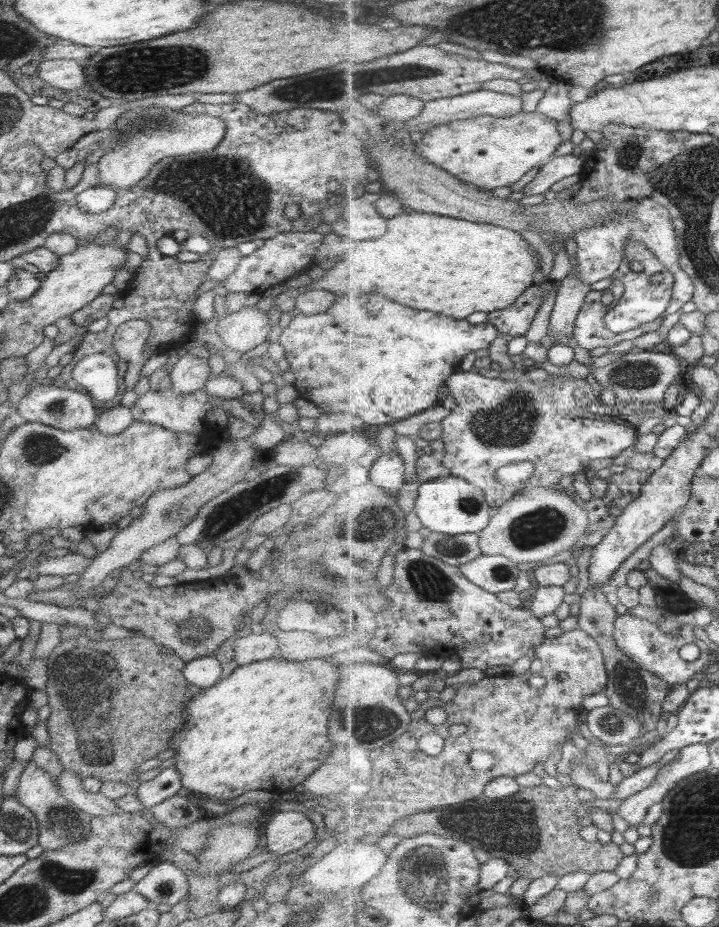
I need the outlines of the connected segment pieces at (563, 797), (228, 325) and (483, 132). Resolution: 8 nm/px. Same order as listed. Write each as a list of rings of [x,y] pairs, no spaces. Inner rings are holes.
[[[574,782],[564,785],[559,789],[552,789],[547,785],[540,785],[535,788],[521,787],[520,792],[512,796],[501,799],[490,799],[482,797],[480,799],[469,800],[449,807],[441,807],[432,812],[424,812],[404,820],[404,824],[396,824],[392,834],[400,834],[404,839],[412,839],[414,836],[421,836],[425,833],[437,833],[438,835],[451,837],[460,841],[473,844],[476,848],[483,848],[491,853],[494,858],[507,860],[517,877],[523,875],[524,878],[538,880],[549,874],[566,876],[577,870],[583,870],[590,874],[616,870],[620,862],[626,858],[622,848],[611,843],[588,842],[582,838],[583,820],[578,816],[578,803],[582,802],[578,796],[580,787]]]
[[[251,302],[219,319],[216,332],[224,349],[243,354],[268,342],[272,328],[270,324],[268,313],[256,308],[256,304]]]
[[[537,110],[510,118],[479,116],[431,128],[417,138],[416,152],[450,174],[493,192],[520,182],[542,160],[554,157],[562,144],[564,138],[558,130],[558,120]]]

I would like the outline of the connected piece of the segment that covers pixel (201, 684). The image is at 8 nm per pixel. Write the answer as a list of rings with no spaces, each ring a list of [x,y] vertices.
[[[203,656],[185,663],[183,676],[186,681],[196,688],[211,688],[220,682],[222,666],[215,656]]]

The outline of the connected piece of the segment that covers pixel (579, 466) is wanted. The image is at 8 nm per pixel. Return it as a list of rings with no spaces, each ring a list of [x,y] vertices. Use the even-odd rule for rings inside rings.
[[[476,369],[470,371],[459,370],[448,382],[450,393],[457,401],[457,408],[445,418],[441,424],[444,428],[442,439],[446,444],[443,463],[451,470],[451,474],[462,476],[479,488],[486,488],[490,492],[493,504],[504,505],[510,501],[506,496],[506,484],[498,478],[498,471],[510,464],[530,461],[536,465],[535,477],[532,484],[538,487],[560,487],[560,482],[568,474],[585,472],[594,460],[602,458],[616,458],[620,452],[632,448],[638,442],[636,425],[629,422],[620,413],[611,415],[592,414],[584,416],[582,408],[572,412],[572,398],[568,392],[580,388],[592,388],[585,378],[575,378],[566,375],[551,375],[546,385],[536,384],[527,374],[519,374],[515,380],[504,378],[494,379],[482,376]]]

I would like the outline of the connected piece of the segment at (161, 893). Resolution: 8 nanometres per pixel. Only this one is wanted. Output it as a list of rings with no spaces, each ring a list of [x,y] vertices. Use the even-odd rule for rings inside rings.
[[[158,862],[133,886],[134,891],[149,901],[171,907],[187,898],[189,882],[185,872],[173,862]]]

